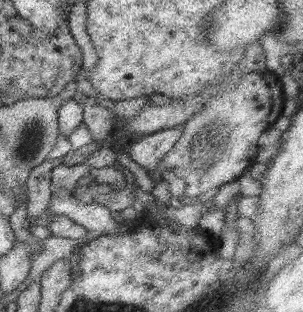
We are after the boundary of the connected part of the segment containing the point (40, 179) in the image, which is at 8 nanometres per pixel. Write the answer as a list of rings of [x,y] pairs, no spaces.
[[[47,159],[36,166],[26,180],[28,188],[28,219],[31,216],[45,216],[46,208],[50,206],[53,188],[51,183],[51,171],[61,164],[62,159]]]

